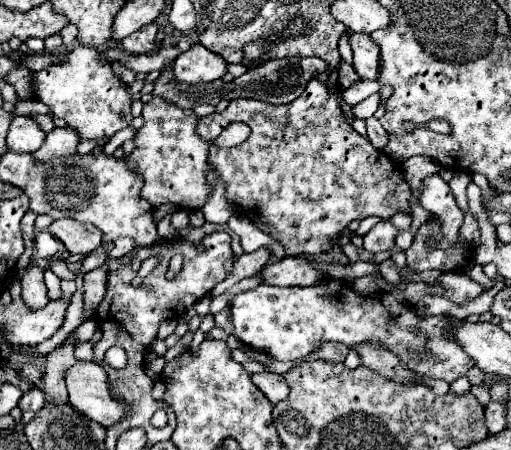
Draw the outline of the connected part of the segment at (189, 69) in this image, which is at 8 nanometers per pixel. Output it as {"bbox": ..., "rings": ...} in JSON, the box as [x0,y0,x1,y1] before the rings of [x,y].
{"bbox":[174,44,226,84],"rings":[[[196,44],[190,50],[182,52],[174,62],[176,80],[184,80],[188,84],[196,82],[212,82],[226,74],[226,62],[222,56],[208,52],[204,46]]]}

